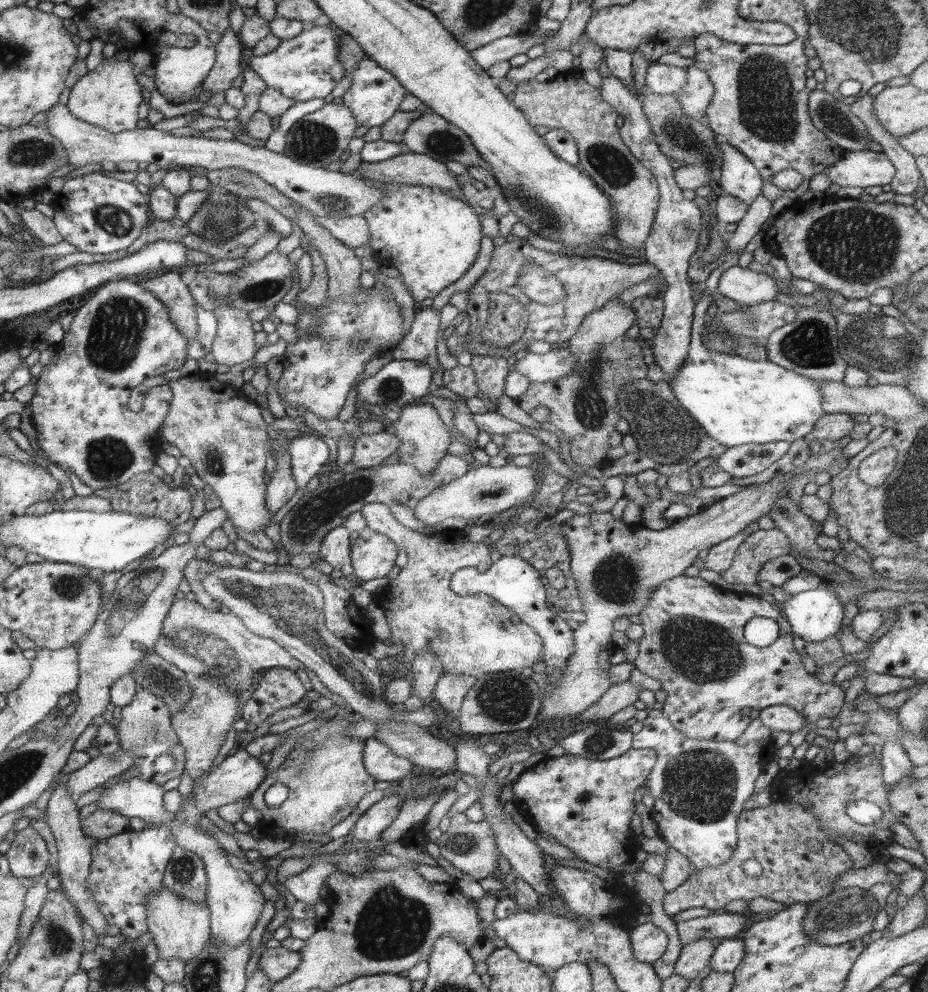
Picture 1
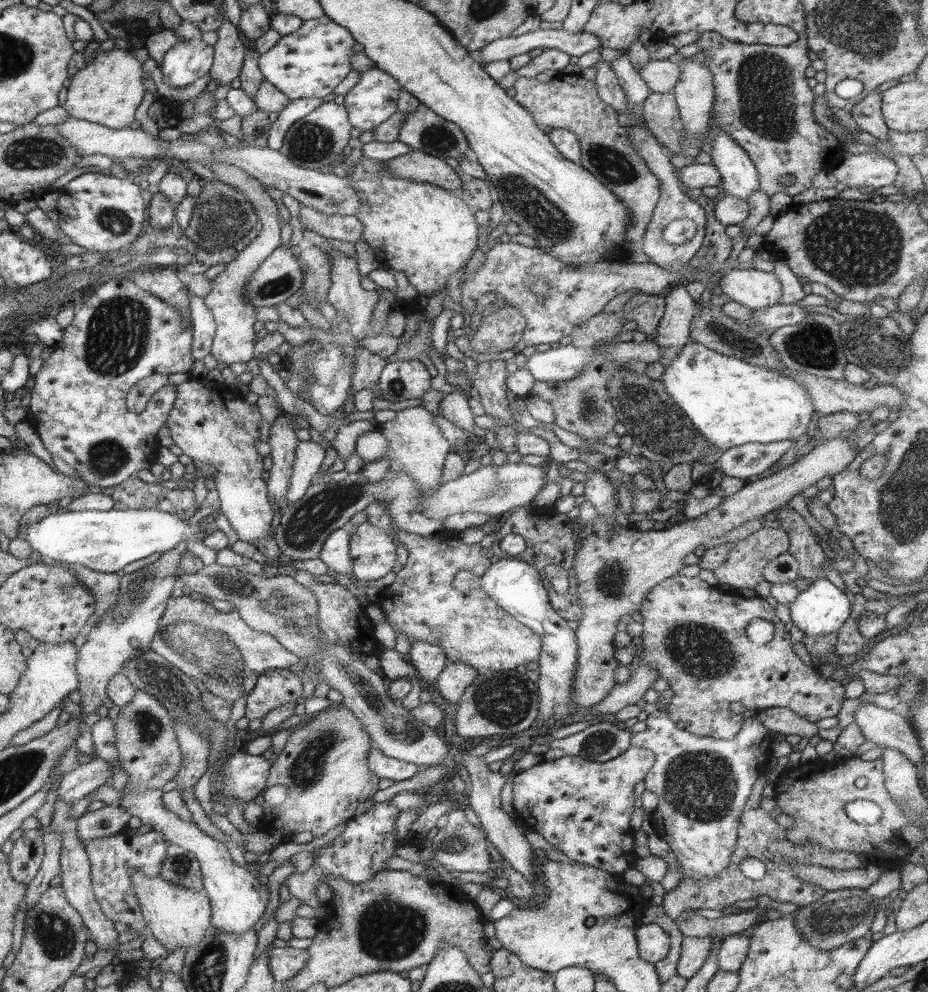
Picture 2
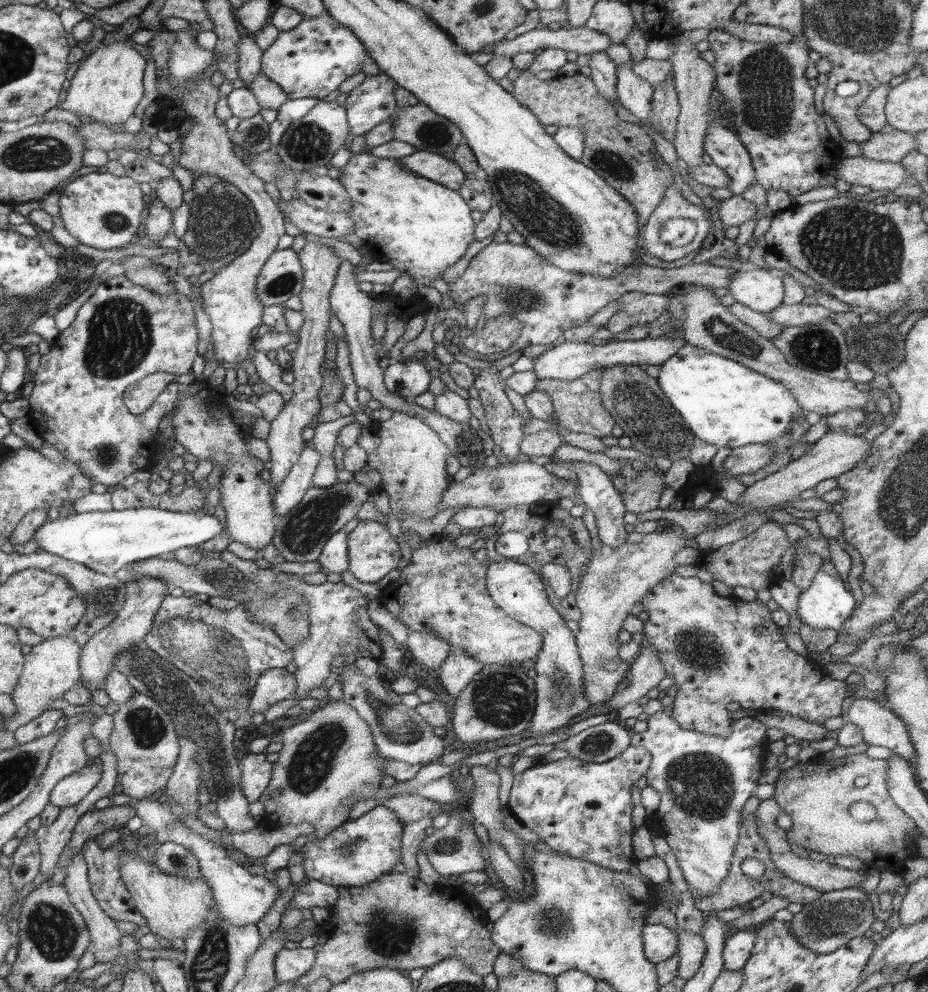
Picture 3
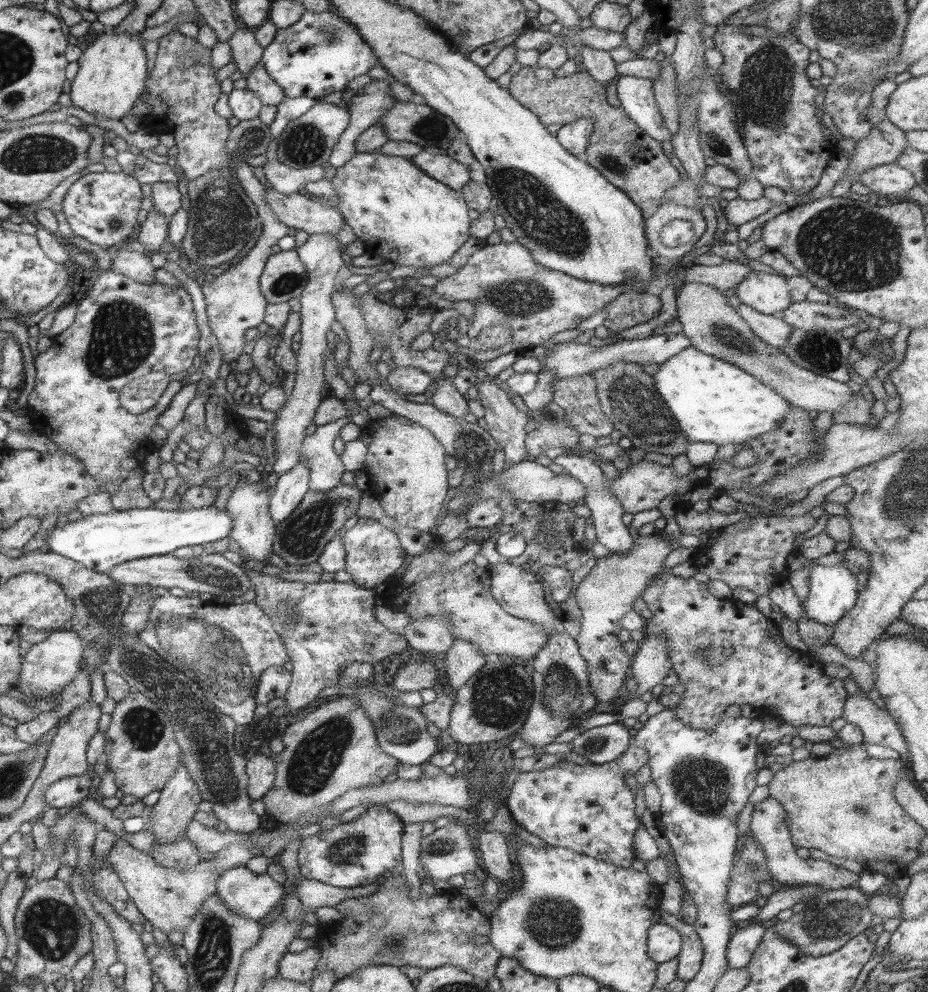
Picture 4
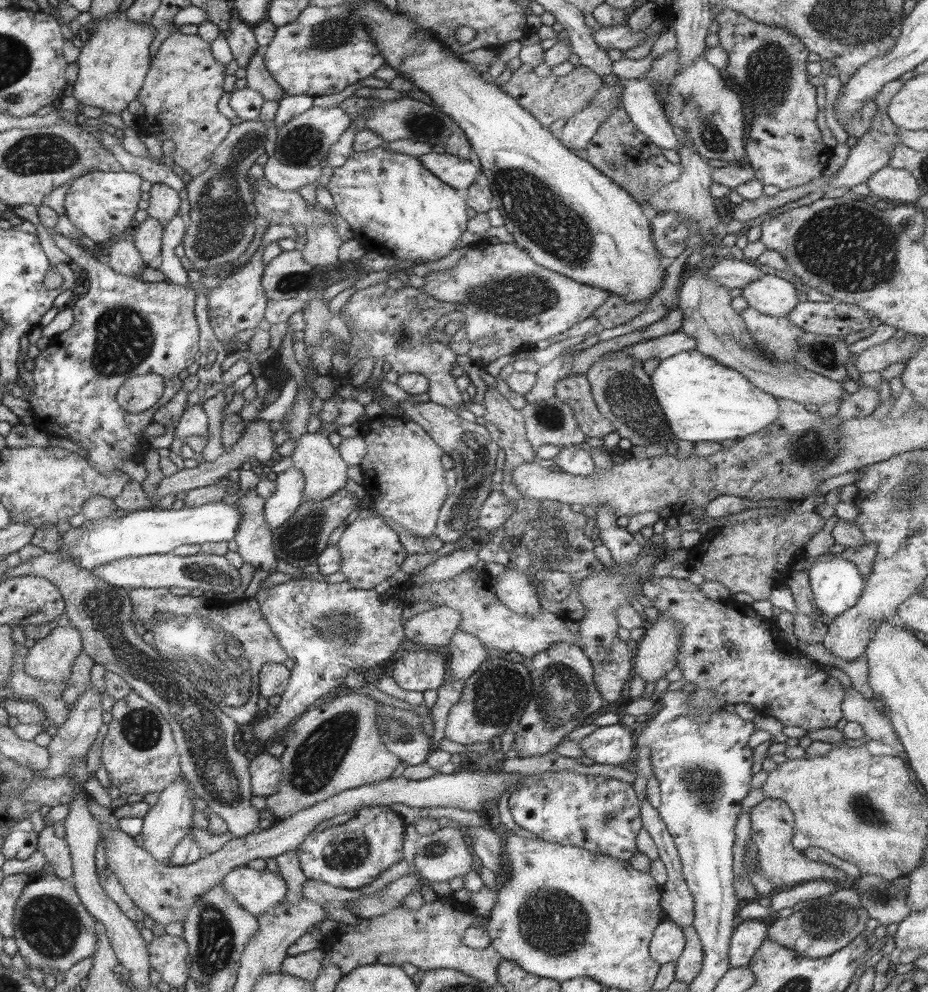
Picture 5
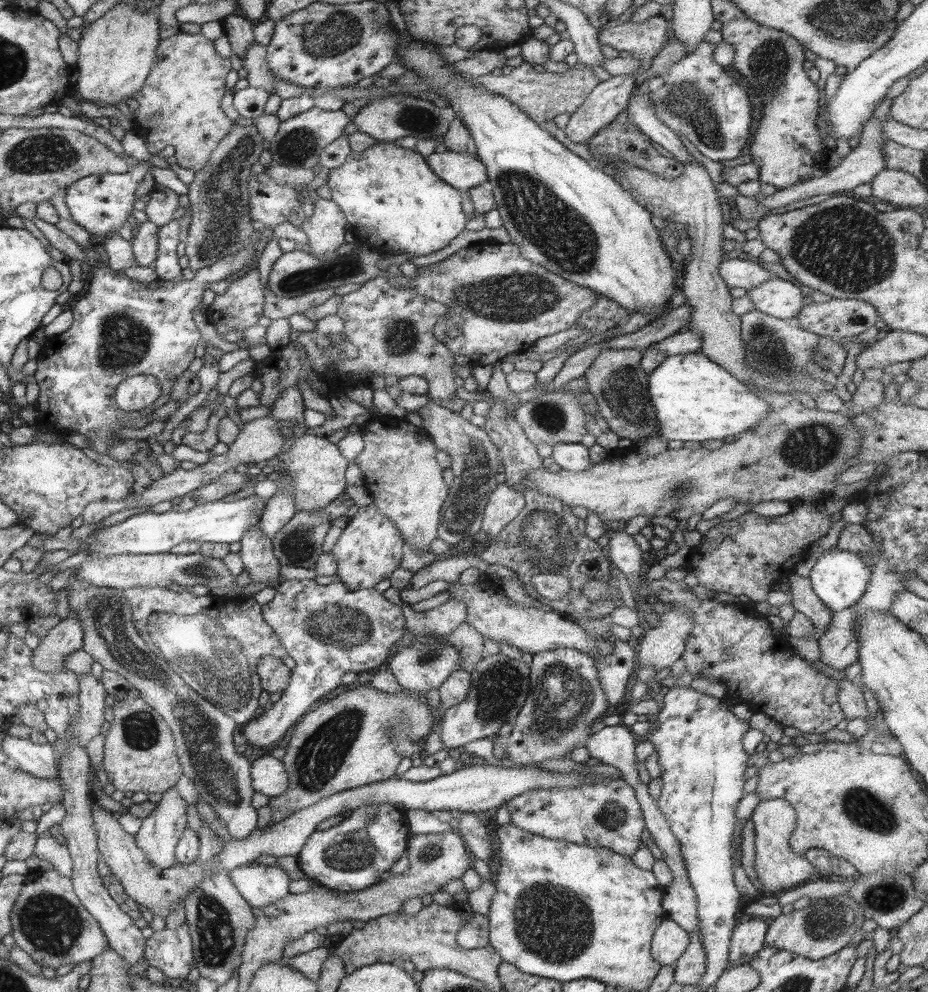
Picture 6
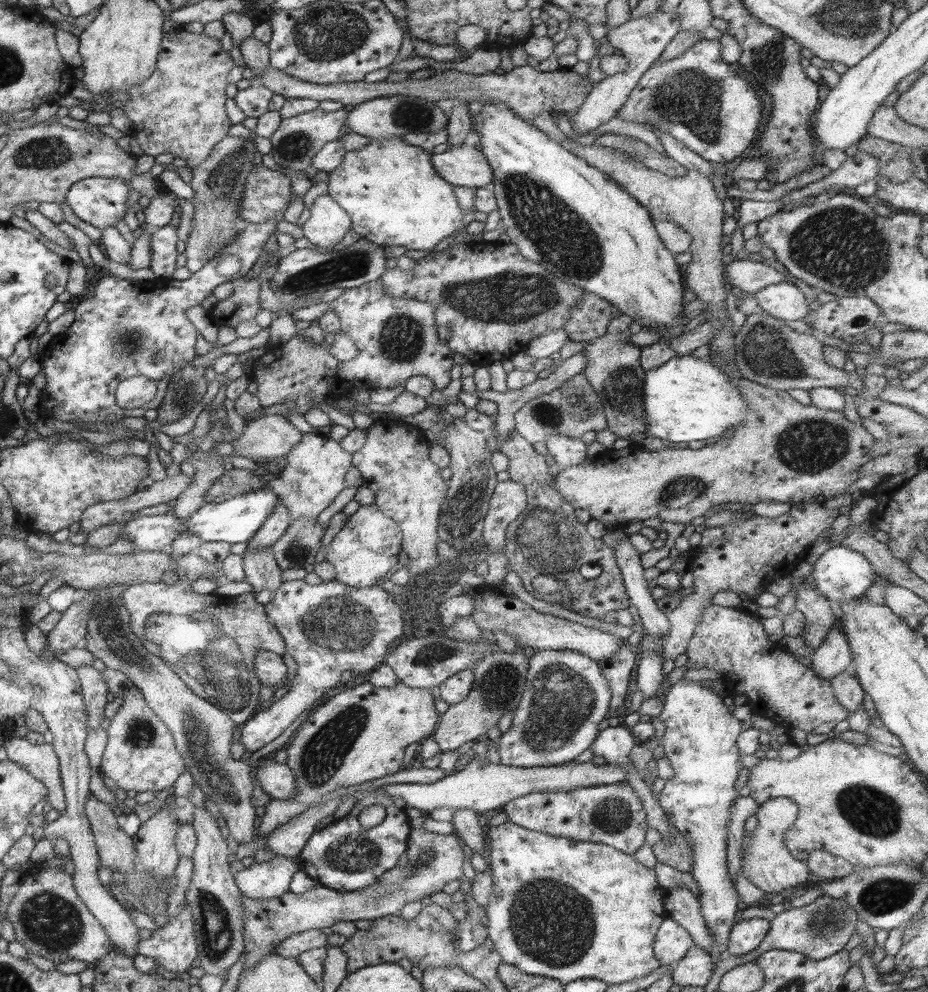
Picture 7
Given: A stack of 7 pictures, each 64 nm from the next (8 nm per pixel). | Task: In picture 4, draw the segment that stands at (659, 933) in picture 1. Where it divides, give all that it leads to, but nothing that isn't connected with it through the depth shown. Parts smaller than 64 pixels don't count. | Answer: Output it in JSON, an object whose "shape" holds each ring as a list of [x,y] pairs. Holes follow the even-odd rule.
{"shape":[[[653,924],[647,932],[647,956],[657,962],[675,960],[681,952],[681,936],[667,924]]]}

